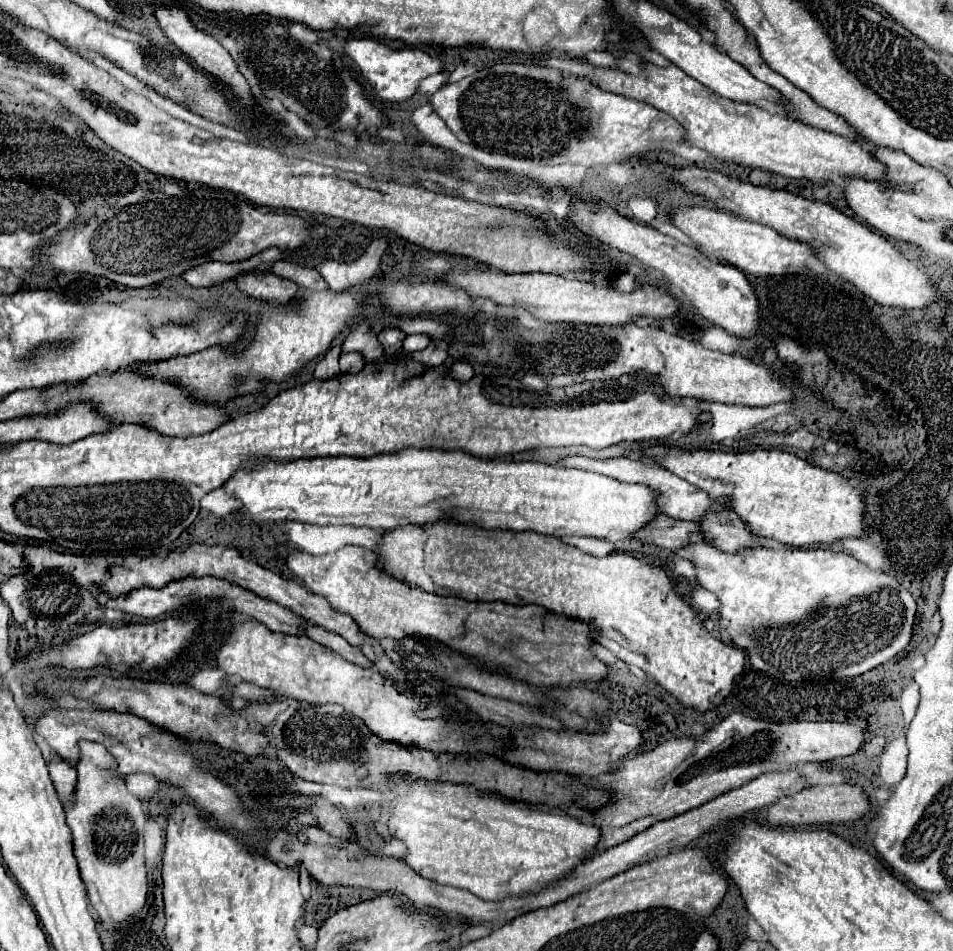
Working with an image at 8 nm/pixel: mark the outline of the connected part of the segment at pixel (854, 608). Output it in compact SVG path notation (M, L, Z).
M693 543L687 547L689 553L693 553L691 563L695 565L697 571L697 581L701 587L705 587L707 591L715 593L719 599L719 617L723 621L727 621L727 631L729 637L733 641L735 647L741 647L747 657L749 663L753 665L753 669L763 671L771 677L777 679L785 679L785 681L795 681L795 679L811 679L811 677L855 677L855 675L863 675L865 671L871 671L873 667L889 661L893 655L901 653L909 639L911 639L911 627L915 621L915 599L911 597L911 593L907 589L903 589L899 585L899 581L893 575L887 575L883 571L875 571L869 569L867 565L863 565L861 561L857 561L855 557L841 553L841 551L831 551L831 549L767 549L767 547L755 547L755 549L741 549L737 553L723 553L707 543Z

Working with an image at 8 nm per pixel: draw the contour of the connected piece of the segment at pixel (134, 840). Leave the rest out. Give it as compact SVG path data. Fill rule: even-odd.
M81 741L81 759L77 761L77 791L73 805L67 809L67 825L73 835L75 859L81 879L87 887L91 905L105 929L117 929L127 923L147 897L147 871L143 857L145 813L141 801L131 795L117 777L115 761L105 747Z

